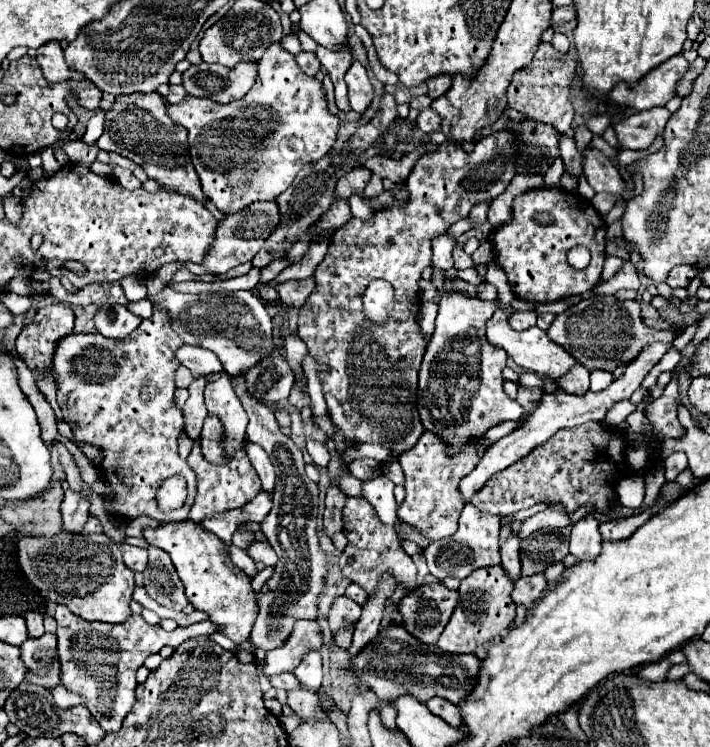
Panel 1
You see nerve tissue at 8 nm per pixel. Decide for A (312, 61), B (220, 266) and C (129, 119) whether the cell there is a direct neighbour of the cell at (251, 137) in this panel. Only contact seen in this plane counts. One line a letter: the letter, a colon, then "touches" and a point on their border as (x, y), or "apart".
A: touches (302, 69)
B: touches (248, 205)
C: touches (188, 150)

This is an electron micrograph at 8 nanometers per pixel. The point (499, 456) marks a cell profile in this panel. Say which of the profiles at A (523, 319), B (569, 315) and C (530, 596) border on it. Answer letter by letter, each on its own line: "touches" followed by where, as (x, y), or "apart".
A: apart
B: touches (647, 345)
C: apart

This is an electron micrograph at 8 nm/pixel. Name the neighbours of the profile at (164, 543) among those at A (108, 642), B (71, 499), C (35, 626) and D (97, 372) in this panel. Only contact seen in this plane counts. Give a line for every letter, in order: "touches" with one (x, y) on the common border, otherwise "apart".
A: touches (212, 624)
B: apart
C: apart
D: touches (173, 522)

